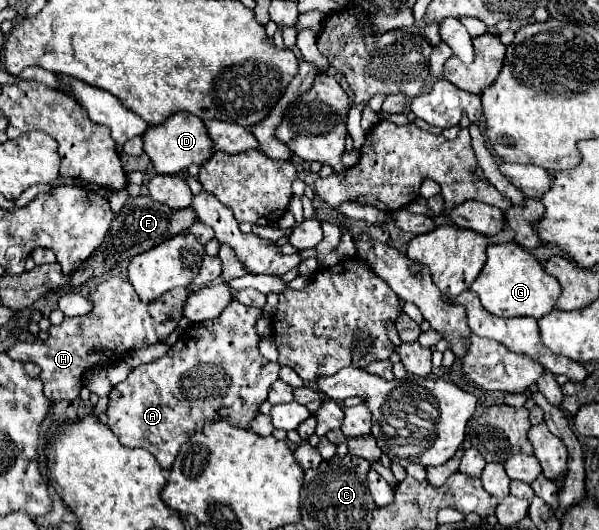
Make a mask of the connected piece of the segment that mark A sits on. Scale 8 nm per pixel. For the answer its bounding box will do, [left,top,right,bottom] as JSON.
[108,299,280,471]

